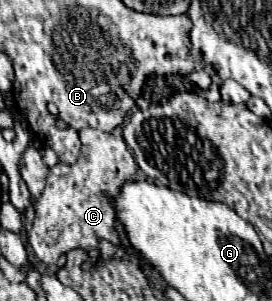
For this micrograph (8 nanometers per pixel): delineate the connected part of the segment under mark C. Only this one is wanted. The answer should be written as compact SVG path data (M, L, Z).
M81 129L79 131L81 137L81 155L79 161L75 165L65 165L59 163L55 167L49 169L49 177L47 177L47 185L41 193L39 199L35 199L35 221L33 221L33 229L29 233L29 245L33 247L35 255L45 263L45 265L55 265L57 259L71 251L71 249L85 249L89 259L89 265L95 265L101 259L101 249L99 243L105 239L109 243L113 243L115 247L121 245L121 235L115 227L115 197L123 185L123 181L131 179L135 175L135 161L133 155L129 153L125 141L121 137L115 137L111 133L103 133L97 129Z

